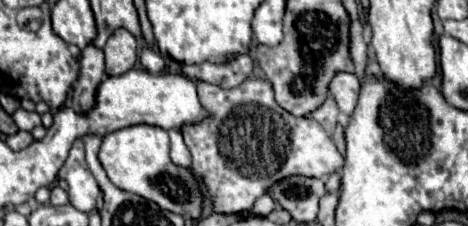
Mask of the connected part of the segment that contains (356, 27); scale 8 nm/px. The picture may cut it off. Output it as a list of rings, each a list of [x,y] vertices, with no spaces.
[[[354,20],[350,24],[350,56],[356,66],[356,76],[362,78],[364,68],[366,68],[366,60],[368,60],[368,46],[362,40],[362,24],[358,20]]]

